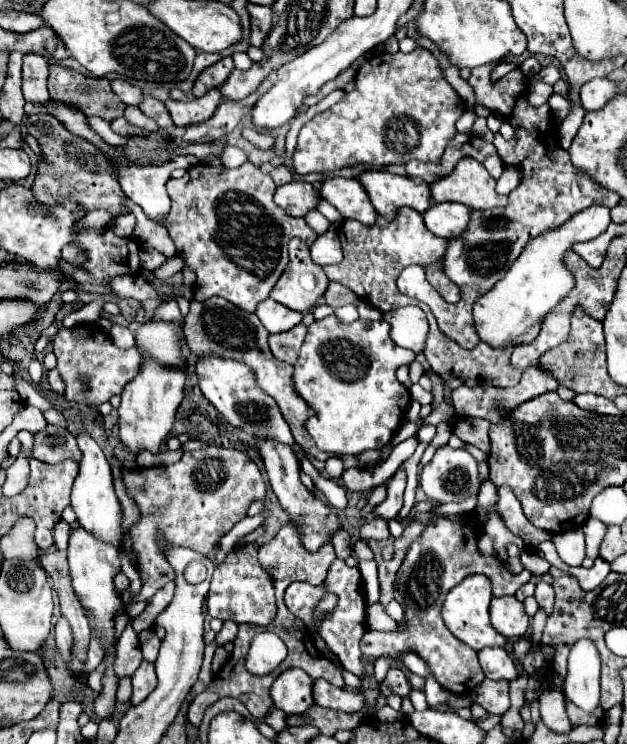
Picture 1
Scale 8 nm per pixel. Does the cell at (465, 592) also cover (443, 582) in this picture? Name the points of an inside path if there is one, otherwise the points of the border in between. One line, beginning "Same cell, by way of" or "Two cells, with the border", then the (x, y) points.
Two cells, with the border (478, 653), (451, 634), (451, 631), (444, 625), (441, 614), (442, 607), (447, 594), (471, 574), (484, 574), (490, 580), (494, 597)

